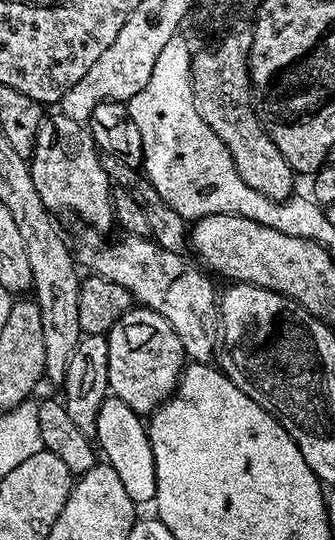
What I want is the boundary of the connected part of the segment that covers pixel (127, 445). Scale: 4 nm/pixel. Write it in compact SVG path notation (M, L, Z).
M110 395L99 408L95 433L94 439L103 458L108 465L114 467L126 495L129 495L131 501L137 505L151 504L157 493L157 468L154 467L153 448L150 447L148 430L143 418L127 407L122 399Z

